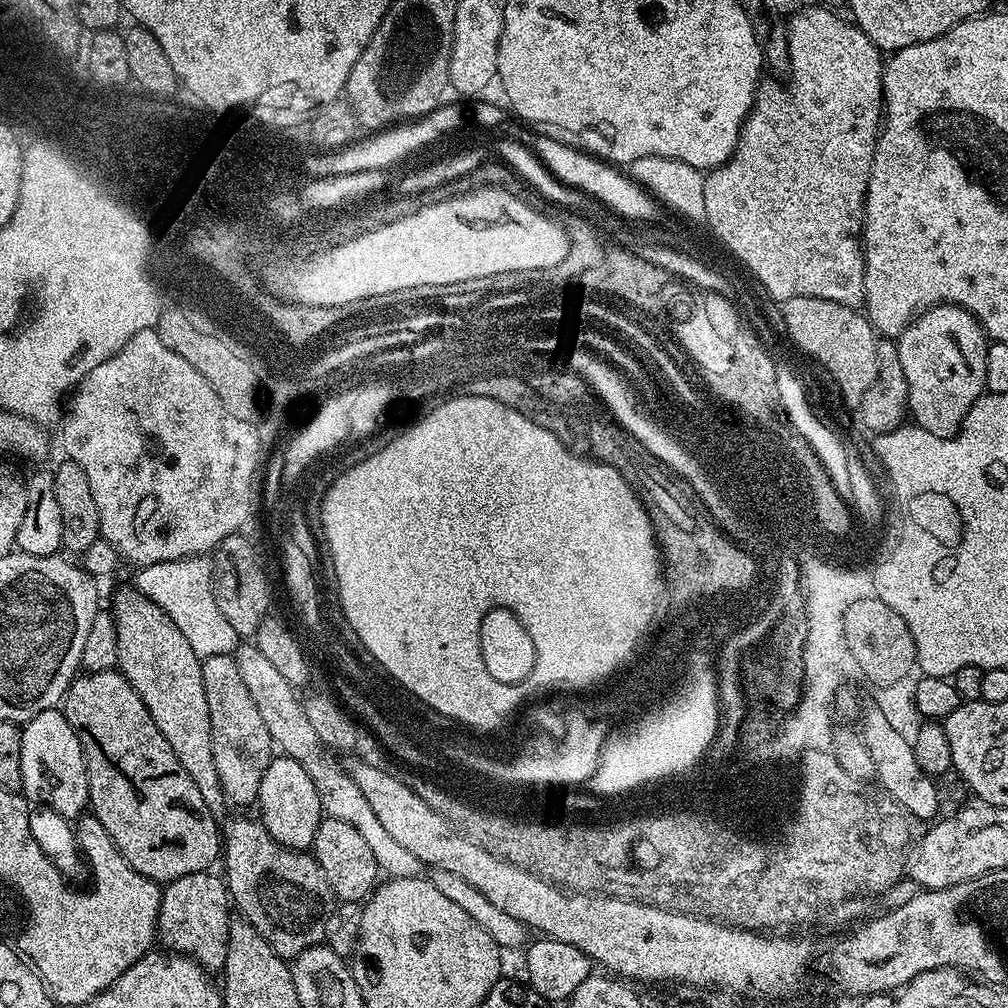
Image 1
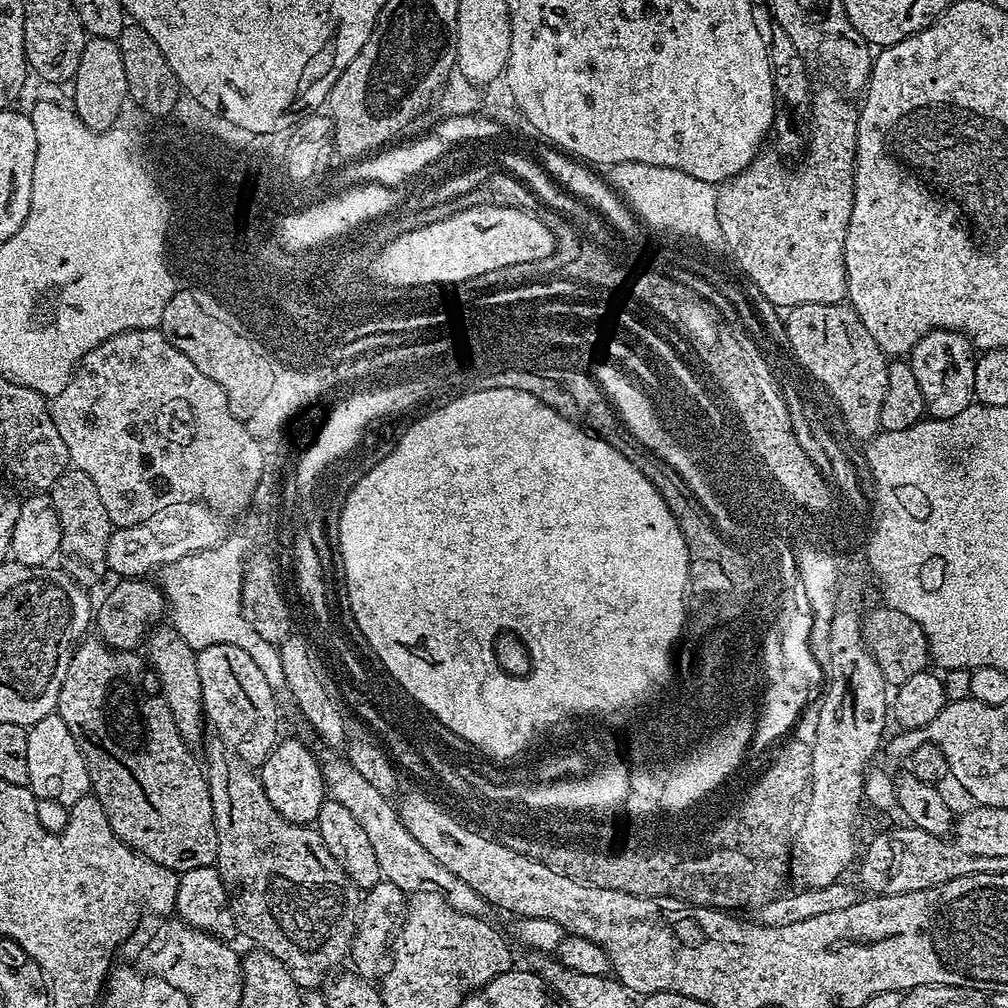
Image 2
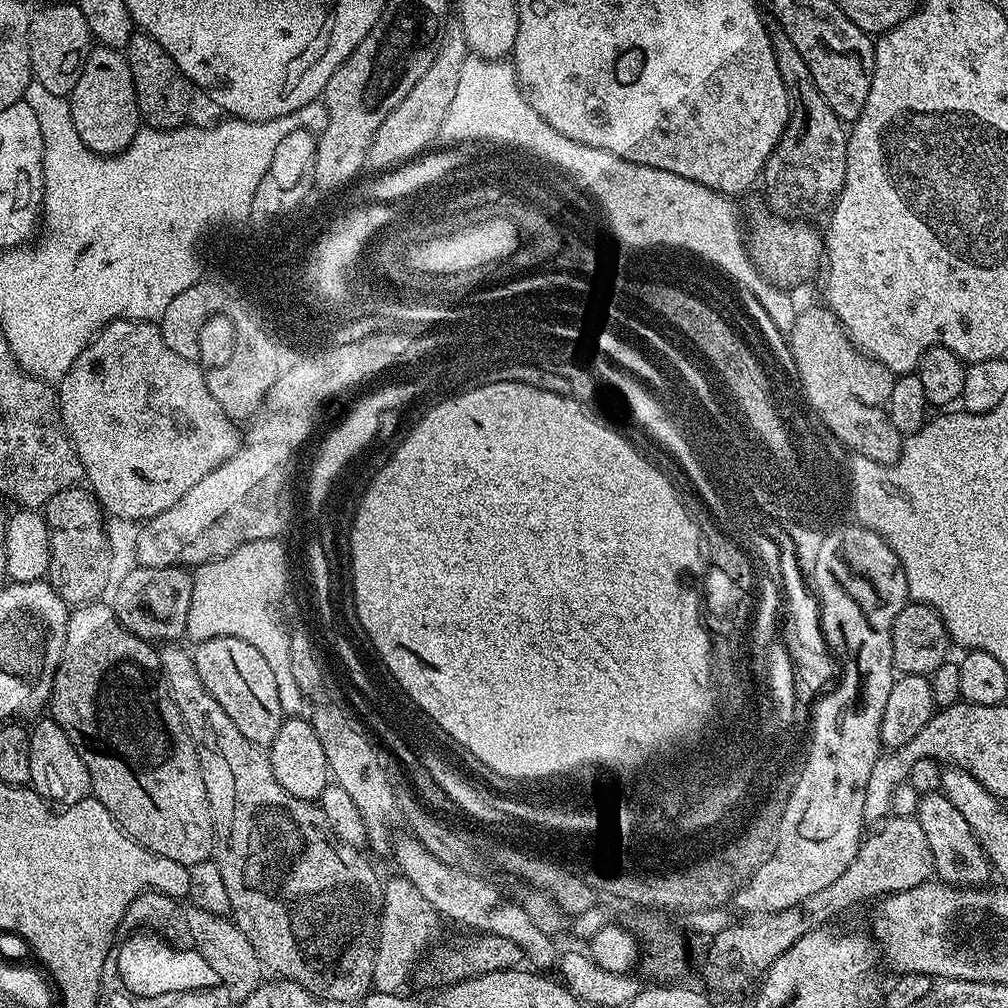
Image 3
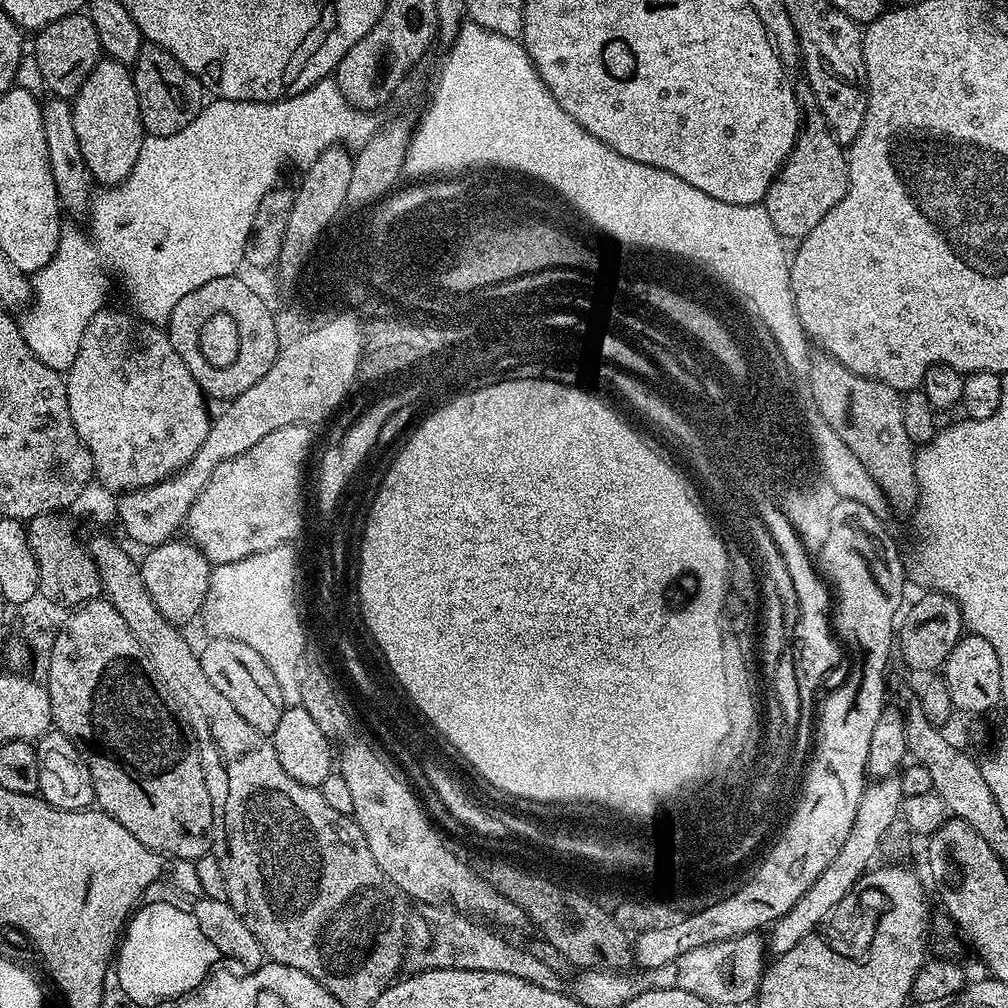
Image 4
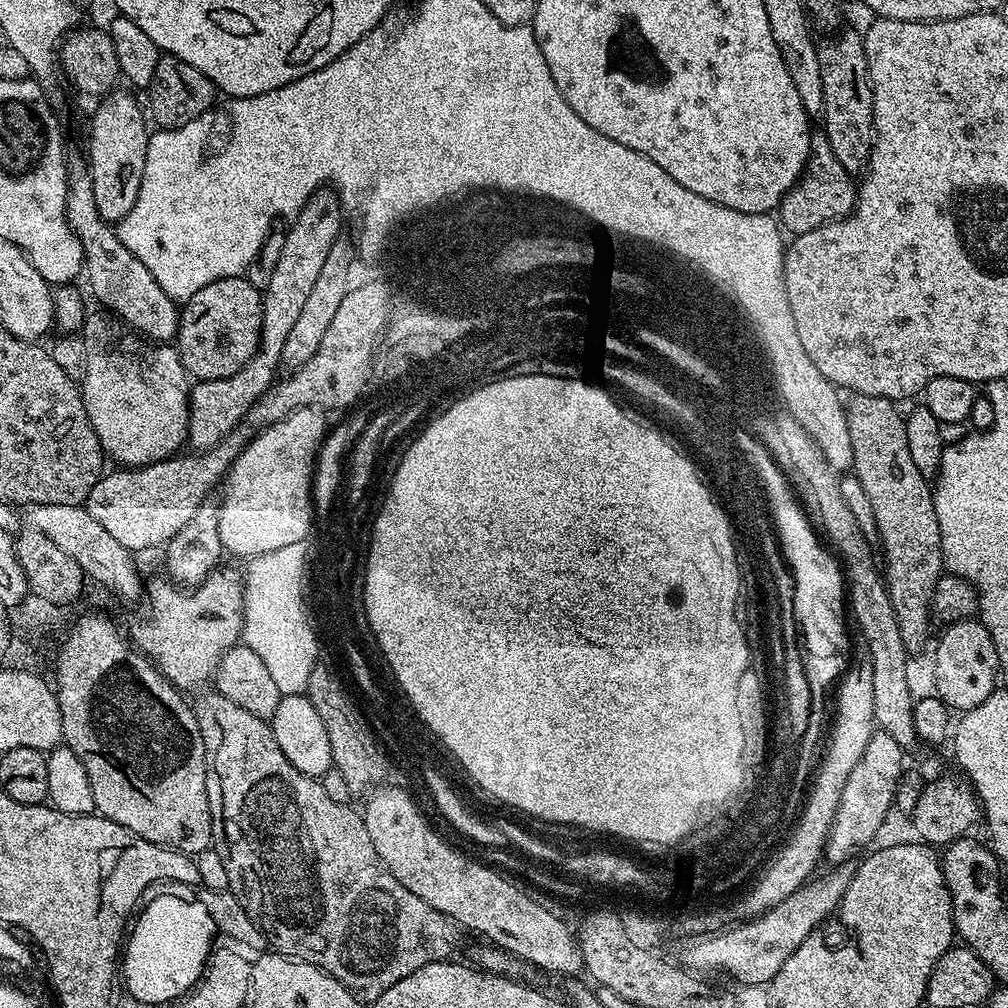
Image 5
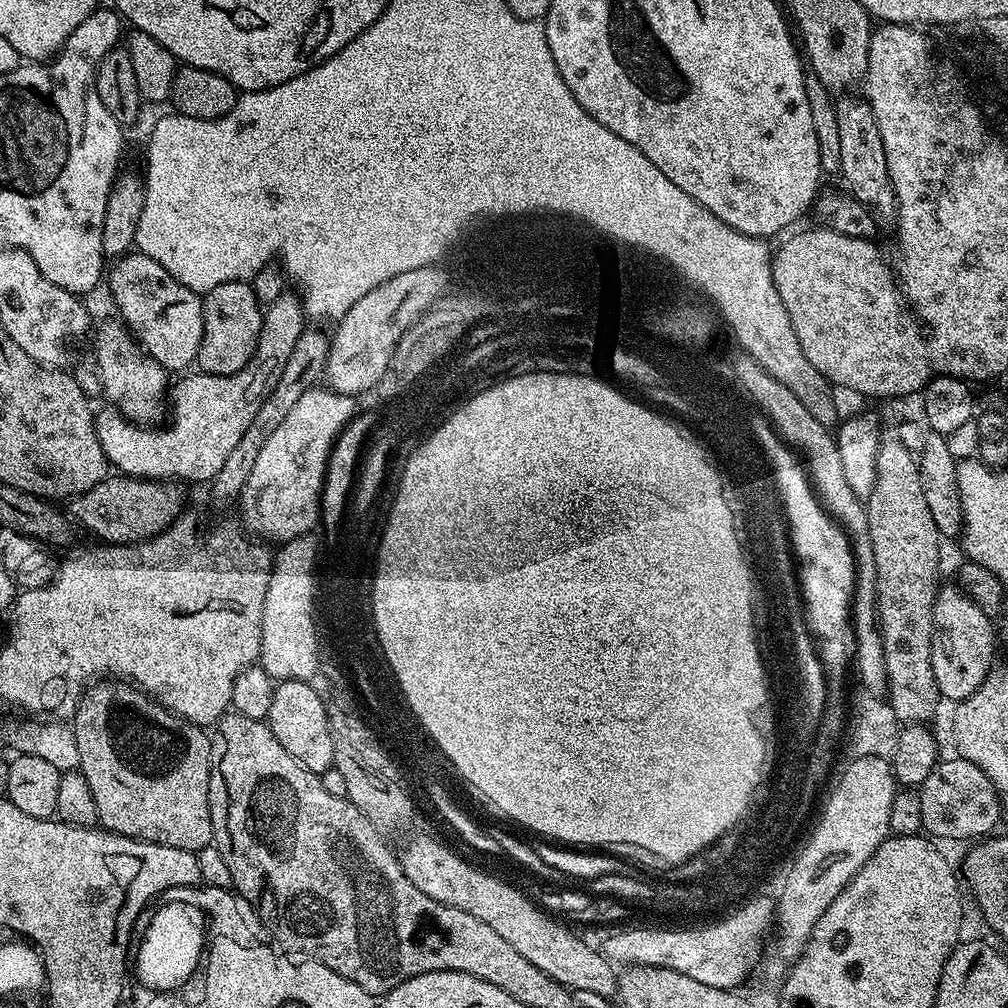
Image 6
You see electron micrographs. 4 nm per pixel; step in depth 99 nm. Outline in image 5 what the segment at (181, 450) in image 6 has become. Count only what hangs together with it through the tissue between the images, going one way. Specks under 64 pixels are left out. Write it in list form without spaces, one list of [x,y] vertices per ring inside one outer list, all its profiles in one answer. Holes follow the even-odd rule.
[[[321,187],[291,221],[292,229],[283,233],[285,245],[282,246],[278,266],[268,288],[262,292],[264,313],[260,319],[260,343],[256,346],[256,353],[233,376],[202,380],[191,385],[187,443],[196,447],[193,449],[210,449],[237,431],[241,427],[240,420],[242,424],[249,410],[271,389],[277,379],[276,367],[282,364],[282,346],[286,346],[286,337],[290,335],[294,321],[300,317],[314,282],[318,282],[318,274],[322,274],[330,246],[341,235],[340,212],[340,197],[331,187]]]

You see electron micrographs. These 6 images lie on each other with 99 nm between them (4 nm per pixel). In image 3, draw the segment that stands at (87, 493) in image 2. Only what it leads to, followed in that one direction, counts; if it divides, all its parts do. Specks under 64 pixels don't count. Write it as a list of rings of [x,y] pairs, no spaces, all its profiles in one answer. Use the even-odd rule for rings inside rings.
[[[87,487],[67,488],[42,509],[50,534],[50,566],[46,577],[53,590],[69,604],[95,604],[107,590],[111,550],[105,528],[106,513]]]

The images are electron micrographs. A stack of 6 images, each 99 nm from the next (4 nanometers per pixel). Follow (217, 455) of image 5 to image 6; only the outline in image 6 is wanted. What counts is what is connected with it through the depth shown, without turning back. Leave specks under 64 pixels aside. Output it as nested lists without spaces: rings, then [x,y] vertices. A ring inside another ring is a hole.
[[[109,475],[94,490],[71,501],[75,523],[89,528],[101,541],[109,544],[139,544],[164,532],[182,514],[184,496],[172,482],[138,480],[135,476]]]

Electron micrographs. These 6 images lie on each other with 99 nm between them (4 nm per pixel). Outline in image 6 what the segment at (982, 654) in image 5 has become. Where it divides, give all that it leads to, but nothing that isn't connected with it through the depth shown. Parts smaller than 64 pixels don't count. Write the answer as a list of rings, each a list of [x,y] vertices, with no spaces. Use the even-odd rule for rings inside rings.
[[[959,586],[941,587],[934,606],[932,635],[932,669],[934,682],[945,701],[959,702],[970,698],[982,686],[986,674],[994,666],[998,632],[993,617],[974,603]]]

